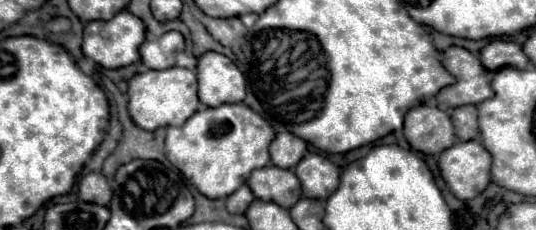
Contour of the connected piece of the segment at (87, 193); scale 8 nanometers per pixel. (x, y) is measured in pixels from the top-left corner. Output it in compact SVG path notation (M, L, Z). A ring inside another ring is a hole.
M87 173L79 181L79 199L97 203L97 205L107 205L111 201L111 187L109 187L109 181L105 179L105 175Z

